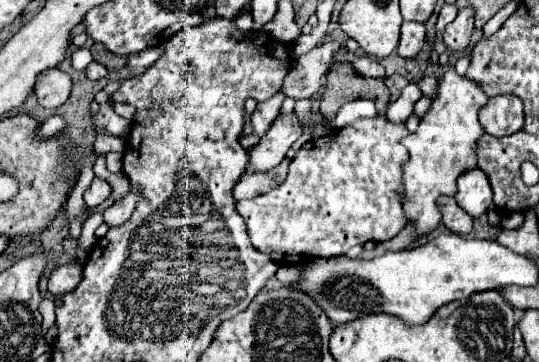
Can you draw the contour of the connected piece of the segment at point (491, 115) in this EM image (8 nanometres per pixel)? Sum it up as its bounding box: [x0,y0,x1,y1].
[479,95,523,137]

